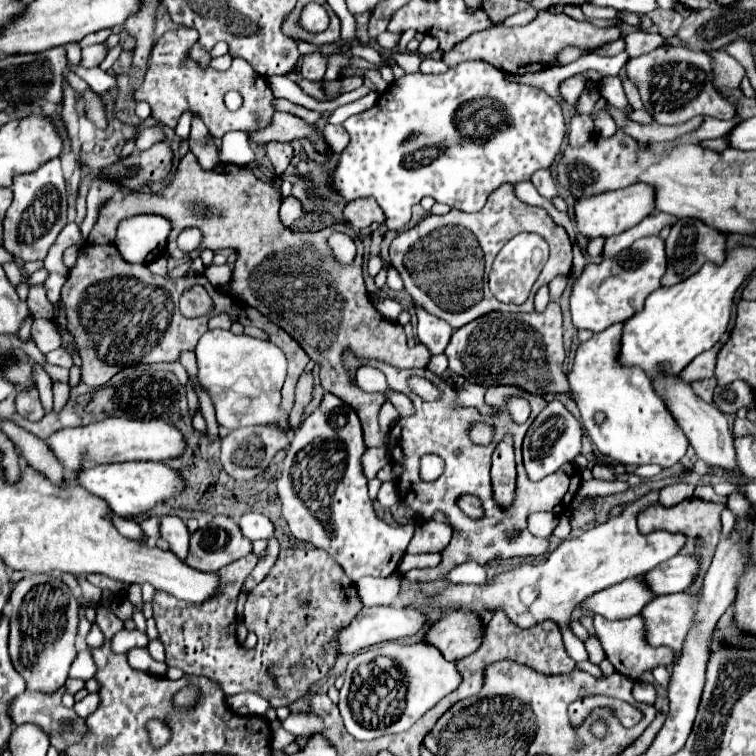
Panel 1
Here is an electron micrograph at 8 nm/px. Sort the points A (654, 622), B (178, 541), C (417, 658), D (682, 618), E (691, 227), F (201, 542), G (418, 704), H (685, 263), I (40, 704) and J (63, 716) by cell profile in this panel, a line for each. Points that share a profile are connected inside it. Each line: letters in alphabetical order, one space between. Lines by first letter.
A D
B
C G
E H
F
I J

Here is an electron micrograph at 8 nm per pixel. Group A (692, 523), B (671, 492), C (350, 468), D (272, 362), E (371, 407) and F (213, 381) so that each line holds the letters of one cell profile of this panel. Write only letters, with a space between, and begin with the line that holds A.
A
B
C
D F
E

